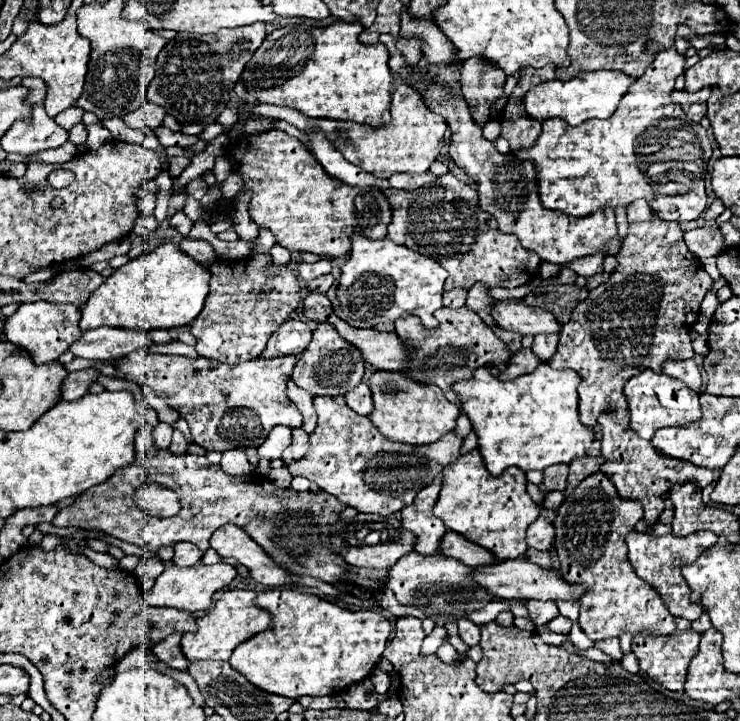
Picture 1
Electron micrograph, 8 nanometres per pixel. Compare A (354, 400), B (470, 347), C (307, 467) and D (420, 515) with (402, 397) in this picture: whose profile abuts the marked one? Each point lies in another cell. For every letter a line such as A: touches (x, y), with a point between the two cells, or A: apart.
A: touches (371, 398)
B: touches (431, 384)
C: touches (403, 441)
D: apart

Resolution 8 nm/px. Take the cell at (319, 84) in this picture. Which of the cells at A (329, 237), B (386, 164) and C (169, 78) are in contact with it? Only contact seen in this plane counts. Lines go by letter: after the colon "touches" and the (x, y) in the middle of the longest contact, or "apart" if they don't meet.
A: apart
B: touches (331, 117)
C: touches (251, 57)

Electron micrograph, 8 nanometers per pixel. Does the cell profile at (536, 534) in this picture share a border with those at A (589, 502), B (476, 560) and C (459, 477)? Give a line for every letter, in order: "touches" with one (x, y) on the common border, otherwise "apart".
A: touches (554, 532)
B: apart
C: touches (526, 530)

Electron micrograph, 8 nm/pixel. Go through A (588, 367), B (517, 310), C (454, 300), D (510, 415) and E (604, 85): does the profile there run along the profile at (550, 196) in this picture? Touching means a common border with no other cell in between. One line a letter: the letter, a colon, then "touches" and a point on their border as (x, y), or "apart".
A: touches (653, 210)
B: apart
C: apart
D: apart
E: touches (593, 117)

